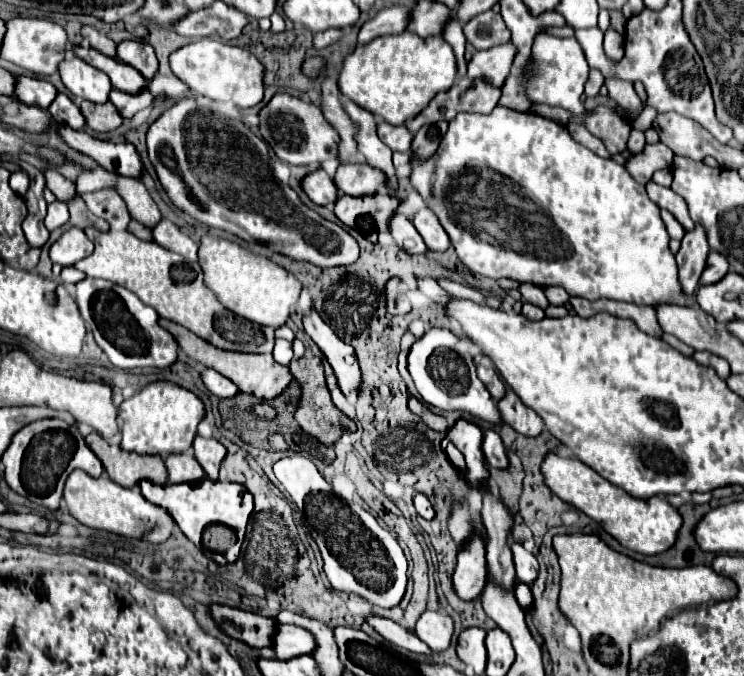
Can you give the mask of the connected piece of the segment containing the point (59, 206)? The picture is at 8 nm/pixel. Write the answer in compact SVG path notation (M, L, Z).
M56 200L56 202L48 204L48 214L46 214L46 218L44 218L44 224L46 224L48 230L54 230L54 228L66 224L68 218L70 218L70 216L68 216L68 208L66 208L66 204Z

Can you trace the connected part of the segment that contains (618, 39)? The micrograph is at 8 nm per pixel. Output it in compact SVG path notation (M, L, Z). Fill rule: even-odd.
M608 28L604 33L604 50L610 58L622 58L624 54L624 36L620 36L614 28Z

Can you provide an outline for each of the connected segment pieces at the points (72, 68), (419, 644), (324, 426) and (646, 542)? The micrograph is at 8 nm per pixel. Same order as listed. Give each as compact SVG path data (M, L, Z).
M80 58L64 60L60 64L60 76L62 76L64 86L74 96L80 96L90 102L98 102L98 104L106 102L112 90L110 78Z
M368 616L366 622L388 642L404 648L404 650L410 650L410 652L416 652L416 654L422 654L422 656L432 656L432 650L410 630L406 630L404 626L384 618L384 616Z
M294 358L290 362L290 372L294 374L294 378L298 380L298 384L302 388L302 398L298 402L294 418L296 418L296 422L300 424L300 428L306 434L318 438L326 446L332 446L344 432L354 432L356 430L356 424L334 406L334 402L330 398L330 392L326 388L324 368L322 368L322 360L320 358L300 358L300 360Z
M546 454L542 462L542 476L546 486L560 500L572 504L592 520L596 520L608 534L612 534L622 546L642 552L642 554L660 554L668 550L676 542L676 534L682 526L682 518L676 508L668 504L668 500L654 498L630 498L630 494L622 494L616 486L610 486L604 478L598 478L594 470L578 462L576 458L562 458L558 454Z

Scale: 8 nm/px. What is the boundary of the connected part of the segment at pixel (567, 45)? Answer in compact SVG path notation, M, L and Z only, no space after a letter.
M538 34L534 40L534 60L536 60L536 72L534 82L524 82L526 92L534 104L548 104L548 106L560 106L572 114L570 124L582 124L586 116L586 108L582 104L582 92L584 84L588 80L590 66L586 62L584 50L578 44L576 38L556 38L550 34Z

